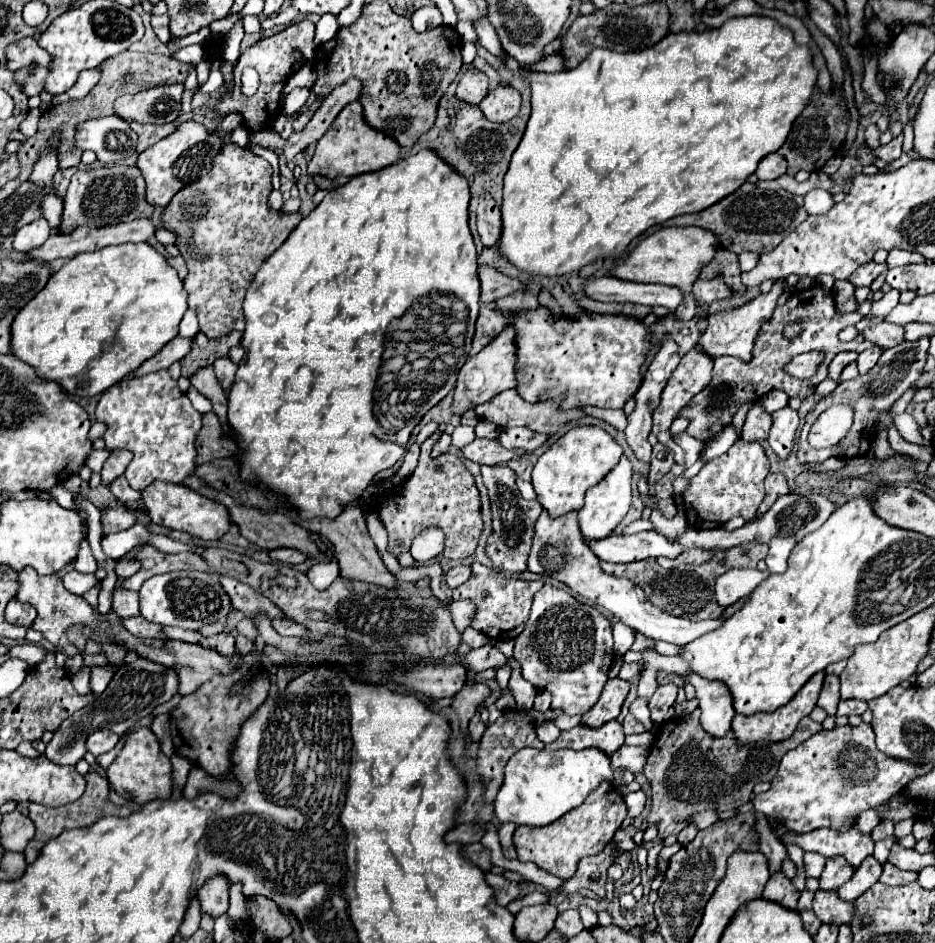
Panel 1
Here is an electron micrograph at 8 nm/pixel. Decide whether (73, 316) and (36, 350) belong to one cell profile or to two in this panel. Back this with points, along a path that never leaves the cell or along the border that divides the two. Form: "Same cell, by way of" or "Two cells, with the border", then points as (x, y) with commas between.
Same cell, by way of (66, 342), (40, 350)

